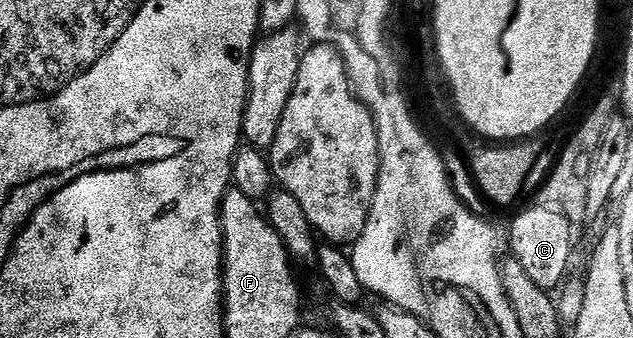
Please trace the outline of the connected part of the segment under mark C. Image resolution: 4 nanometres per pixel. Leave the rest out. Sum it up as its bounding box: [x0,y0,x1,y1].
[507,206,574,290]

